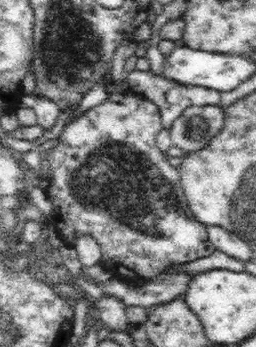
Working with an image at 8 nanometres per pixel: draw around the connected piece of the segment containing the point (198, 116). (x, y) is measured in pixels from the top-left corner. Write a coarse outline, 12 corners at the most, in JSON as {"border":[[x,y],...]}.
{"border":[[221,105],[186,108],[170,126],[174,146],[201,150],[224,127]]}

